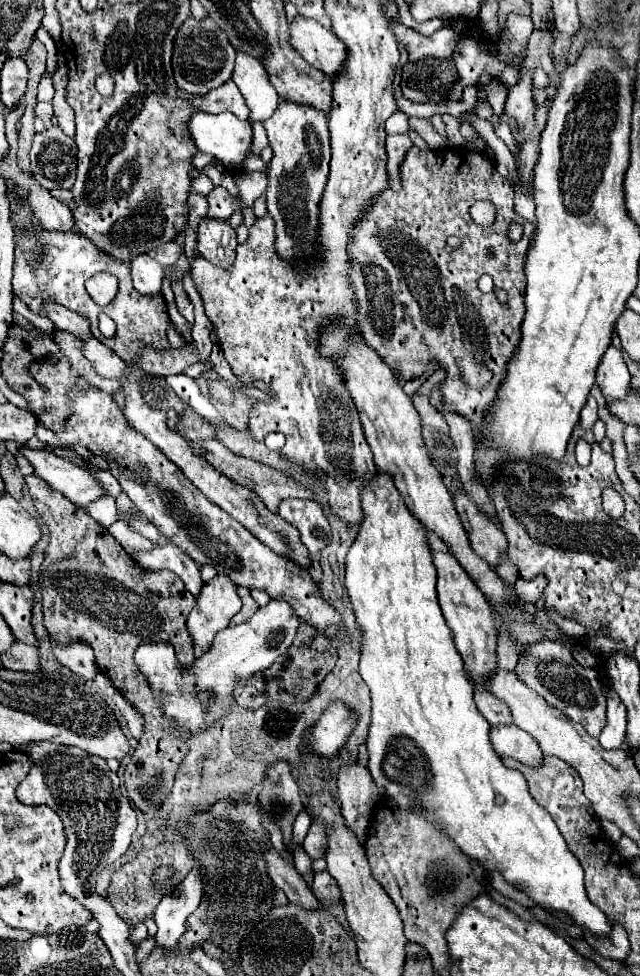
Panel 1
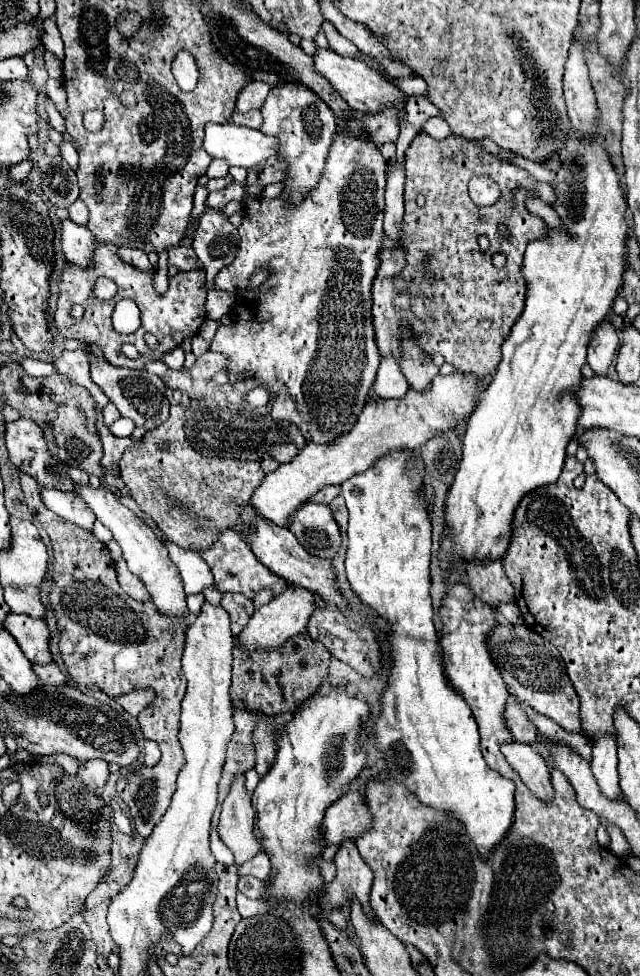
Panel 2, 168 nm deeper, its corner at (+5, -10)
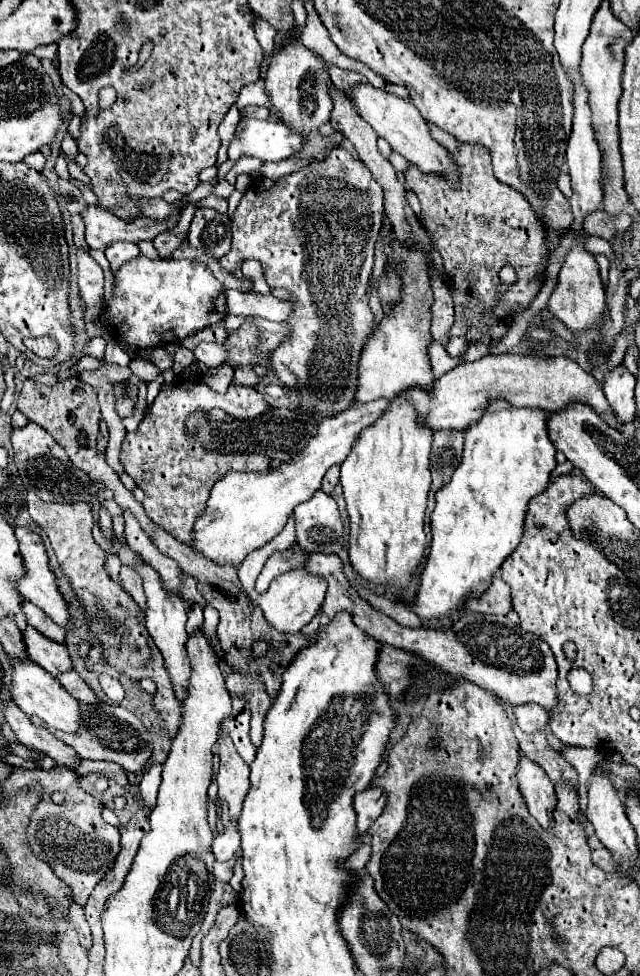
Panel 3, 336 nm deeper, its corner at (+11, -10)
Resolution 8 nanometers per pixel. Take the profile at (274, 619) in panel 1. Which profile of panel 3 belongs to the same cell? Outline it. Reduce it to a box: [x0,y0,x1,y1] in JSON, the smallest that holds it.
[243,570,327,634]

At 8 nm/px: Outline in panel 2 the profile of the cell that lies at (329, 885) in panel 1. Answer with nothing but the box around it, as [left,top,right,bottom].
[321,840,377,930]

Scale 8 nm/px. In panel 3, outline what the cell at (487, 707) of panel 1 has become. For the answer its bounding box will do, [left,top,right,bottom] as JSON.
[513,704,549,734]

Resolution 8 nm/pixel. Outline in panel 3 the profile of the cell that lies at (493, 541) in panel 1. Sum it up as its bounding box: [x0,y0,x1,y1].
[465,576,511,614]

